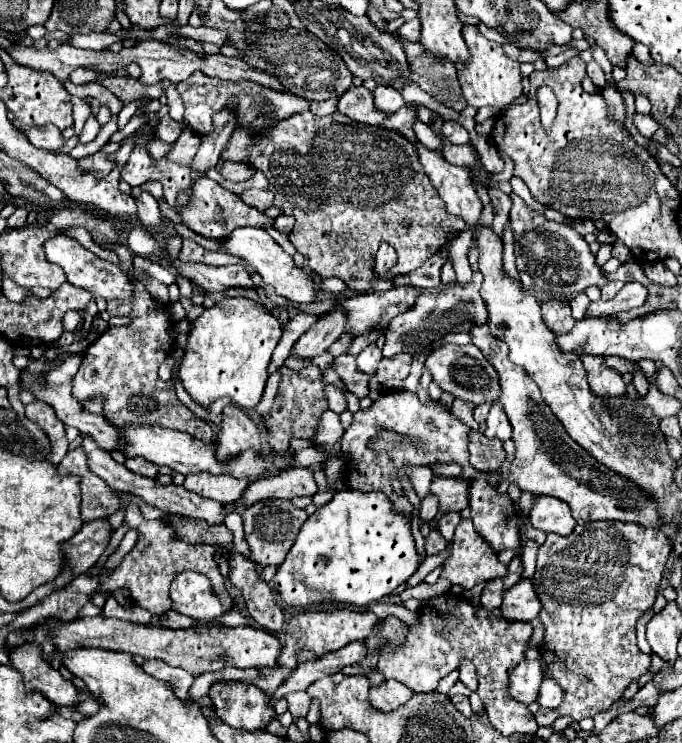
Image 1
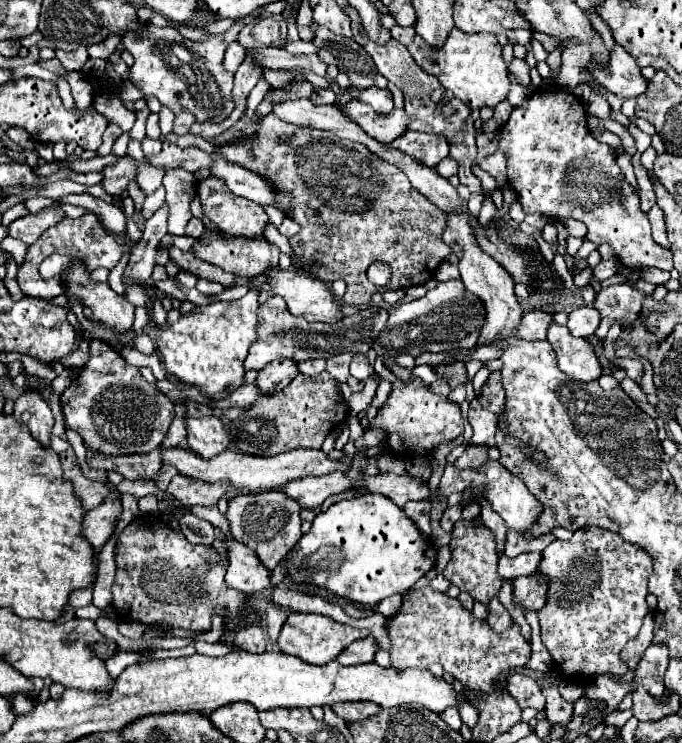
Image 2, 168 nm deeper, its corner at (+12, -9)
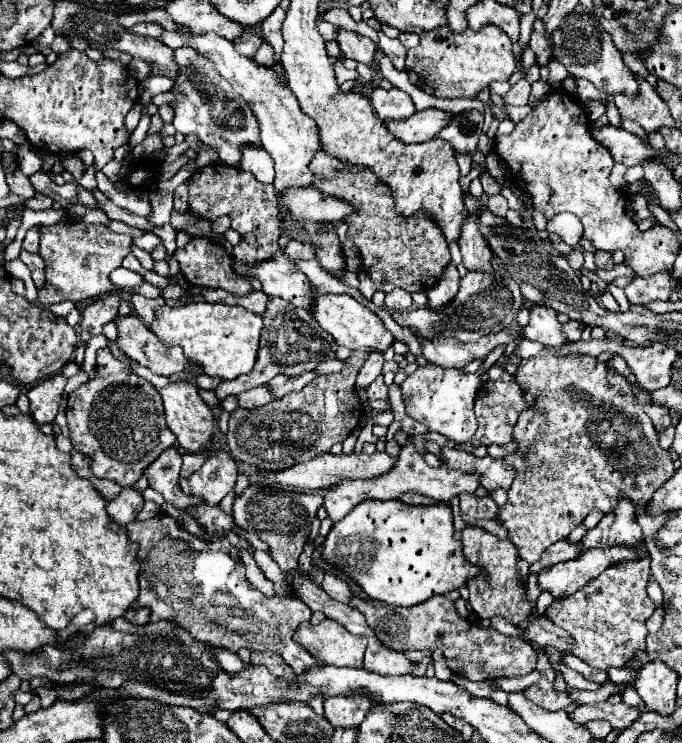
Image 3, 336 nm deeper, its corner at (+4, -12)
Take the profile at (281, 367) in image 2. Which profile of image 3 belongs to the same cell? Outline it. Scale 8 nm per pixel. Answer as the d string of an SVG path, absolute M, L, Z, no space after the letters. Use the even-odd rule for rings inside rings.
M258 386L258 388L252 388L252 390L238 394L238 408L258 408L258 406L268 404L270 400L272 400L270 388Z

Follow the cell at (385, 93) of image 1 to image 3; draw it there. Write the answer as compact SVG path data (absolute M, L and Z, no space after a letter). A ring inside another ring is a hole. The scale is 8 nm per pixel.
M374 88L370 94L370 104L372 104L376 116L384 122L406 120L416 112L410 96L398 88L392 88L392 90Z

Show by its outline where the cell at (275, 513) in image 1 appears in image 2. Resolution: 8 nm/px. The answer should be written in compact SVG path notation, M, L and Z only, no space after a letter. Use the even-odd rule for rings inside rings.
M266 491L266 493L252 493L252 495L238 495L230 499L228 513L230 531L236 541L242 541L246 547L254 549L260 563L270 571L274 569L286 553L296 545L302 537L300 533L300 505L288 499L280 491Z

